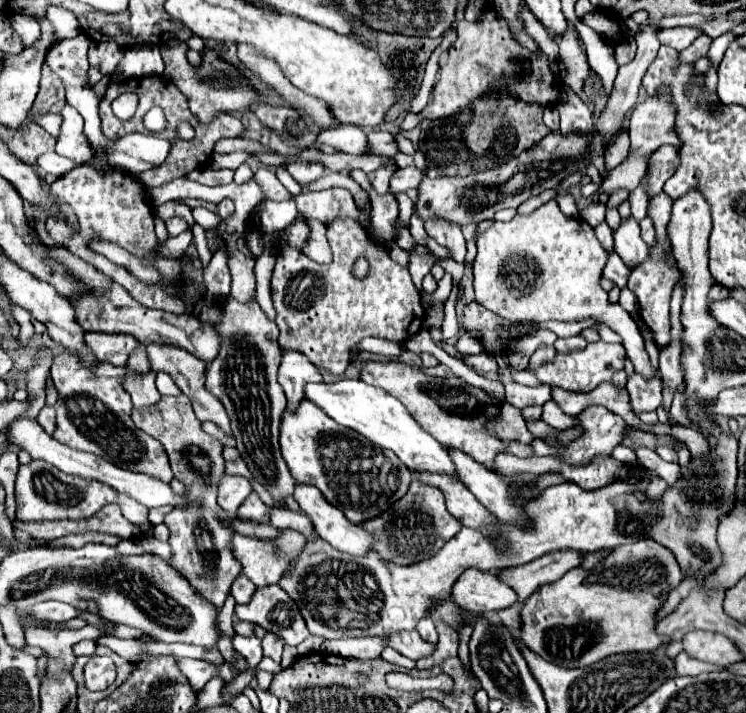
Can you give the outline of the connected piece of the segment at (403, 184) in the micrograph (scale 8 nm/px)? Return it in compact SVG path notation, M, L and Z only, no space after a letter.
M406 167L406 169L398 169L394 175L392 175L392 181L390 181L390 191L392 193L408 193L409 197L414 201L416 199L416 187L420 185L420 177L422 177L422 171L416 169L416 167Z

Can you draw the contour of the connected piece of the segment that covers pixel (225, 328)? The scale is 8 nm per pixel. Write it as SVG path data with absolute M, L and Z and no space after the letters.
M232 295L224 297L220 321L204 325L212 325L216 333L220 333L220 353L216 355L216 361L206 363L204 387L224 405L232 423L236 449L250 473L270 491L276 503L284 503L284 499L294 493L296 481L292 479L278 445L280 417L286 407L284 391L276 381L280 365L278 325L266 317L254 299L240 303Z

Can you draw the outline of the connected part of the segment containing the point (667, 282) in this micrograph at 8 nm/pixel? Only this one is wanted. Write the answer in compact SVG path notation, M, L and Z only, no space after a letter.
M660 193L660 195L656 195L650 199L648 216L654 220L657 239L656 245L651 246L654 248L650 248L650 255L652 256L649 257L649 260L631 271L627 284L630 291L638 299L640 317L654 331L654 339L656 339L658 347L664 347L670 341L670 319L668 319L668 313L670 313L670 295L672 295L672 287L678 281L678 271L664 261L664 251L670 247L670 241L666 237L666 225L668 225L668 219L670 219L672 203L674 201L666 193Z

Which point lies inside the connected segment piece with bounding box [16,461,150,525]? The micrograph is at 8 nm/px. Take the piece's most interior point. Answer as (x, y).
(43, 493)

